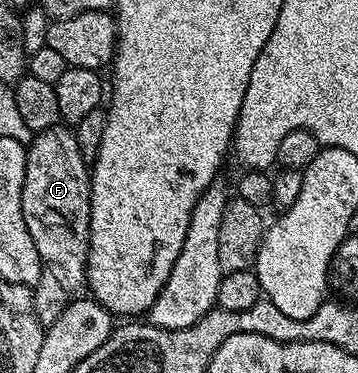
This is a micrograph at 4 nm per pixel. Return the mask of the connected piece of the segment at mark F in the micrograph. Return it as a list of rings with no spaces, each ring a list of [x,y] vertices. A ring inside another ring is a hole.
[[[69,128],[45,129],[31,136],[30,144],[26,146],[22,206],[28,235],[32,235],[32,243],[36,243],[36,251],[43,262],[57,273],[67,290],[83,288],[86,285],[86,260],[90,246],[90,169],[88,162],[80,155],[80,147]]]

